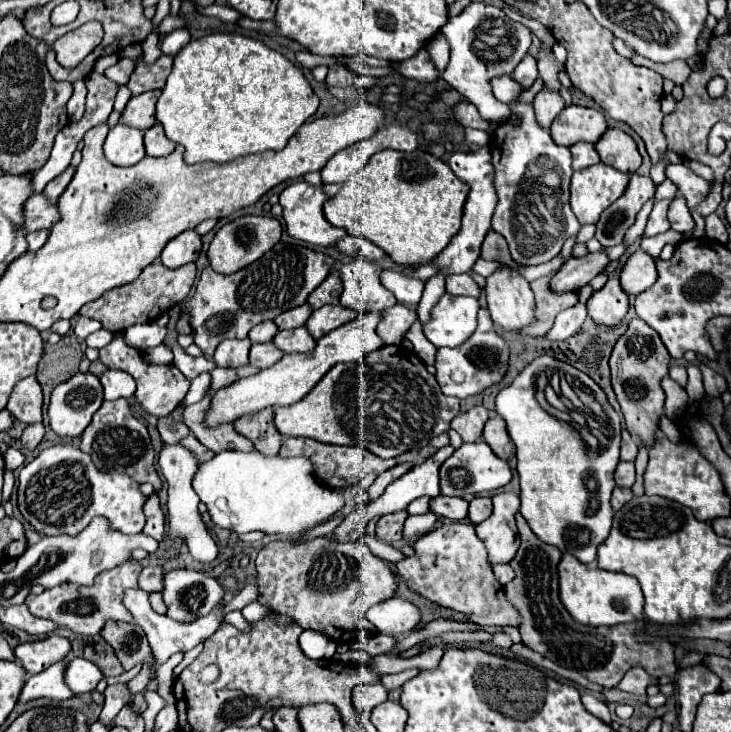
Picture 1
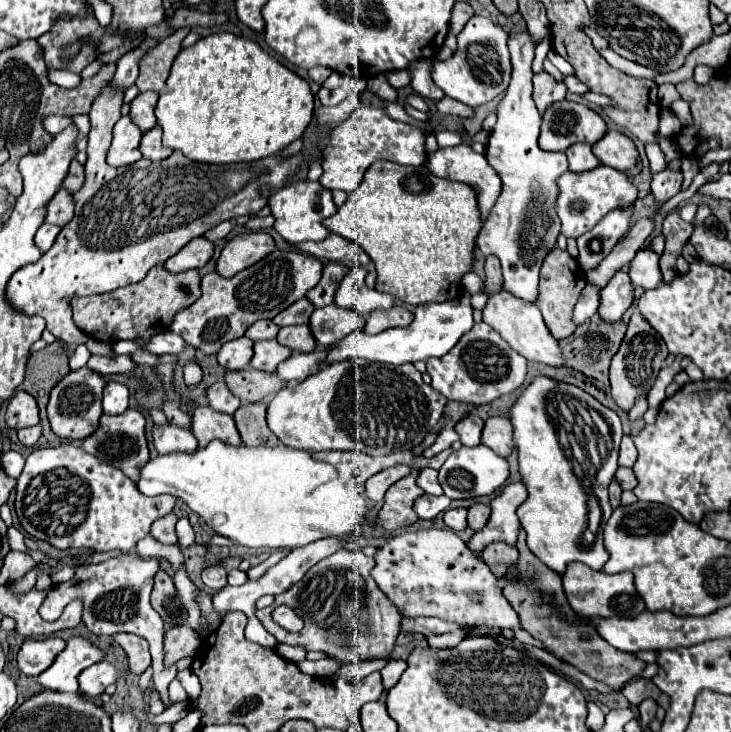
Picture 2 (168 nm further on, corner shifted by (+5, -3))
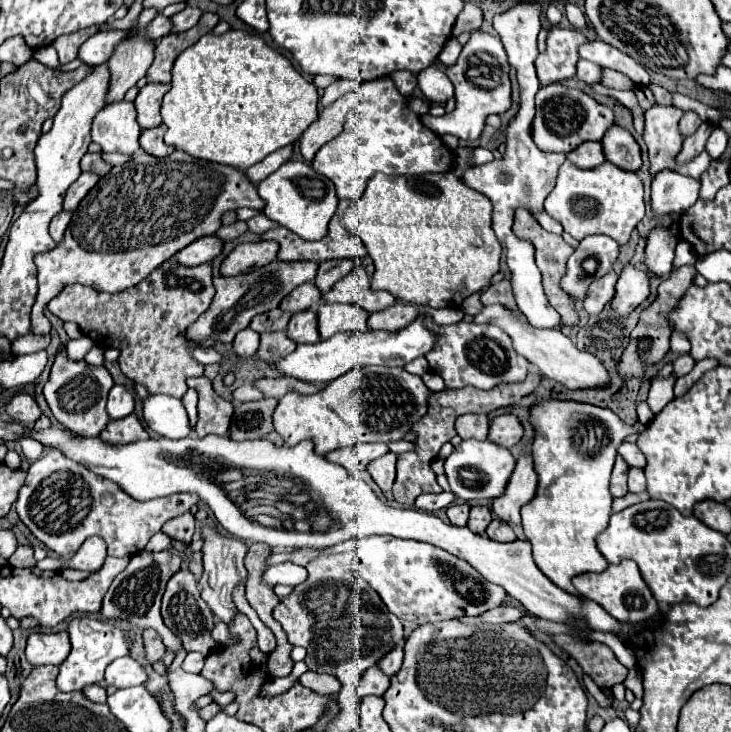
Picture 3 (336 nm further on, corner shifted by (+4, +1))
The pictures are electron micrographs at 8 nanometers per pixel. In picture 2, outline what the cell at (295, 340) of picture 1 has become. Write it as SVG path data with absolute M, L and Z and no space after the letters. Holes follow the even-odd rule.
M285 326L277 334L277 342L287 346L291 352L313 352L315 350L315 338L309 330L309 326Z

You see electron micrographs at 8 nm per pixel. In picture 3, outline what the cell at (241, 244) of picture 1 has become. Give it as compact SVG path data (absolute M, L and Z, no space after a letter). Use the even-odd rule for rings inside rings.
M250 242L238 244L220 266L222 276L246 274L252 268L262 268L276 260L278 244L276 242Z

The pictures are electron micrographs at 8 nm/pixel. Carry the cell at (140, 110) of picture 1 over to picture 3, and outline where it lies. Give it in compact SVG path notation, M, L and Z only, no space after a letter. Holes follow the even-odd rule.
M146 84L140 90L134 104L138 110L138 124L142 128L156 128L162 124L160 104L168 90L170 90L170 84Z

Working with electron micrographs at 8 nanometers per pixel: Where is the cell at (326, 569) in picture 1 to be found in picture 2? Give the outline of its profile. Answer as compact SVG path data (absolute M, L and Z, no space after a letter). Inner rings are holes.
M343 548L321 562L317 562L295 586L287 592L277 594L275 602L263 610L257 610L257 618L271 632L277 642L285 644L301 644L307 650L327 652L331 658L341 662L363 662L373 658L385 658L391 654L395 646L395 638L399 634L401 614L385 598L381 588L373 582L371 570L375 560L365 556L361 550ZM279 604L291 606L305 622L305 628L297 634L287 634L271 620L273 608Z

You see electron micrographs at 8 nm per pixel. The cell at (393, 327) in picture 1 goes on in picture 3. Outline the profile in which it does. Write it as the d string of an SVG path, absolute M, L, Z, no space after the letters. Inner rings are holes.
M394 304L382 312L374 312L368 318L368 326L372 330L386 330L386 332L396 332L402 330L402 326L408 326L414 318L418 318L418 306L414 304Z

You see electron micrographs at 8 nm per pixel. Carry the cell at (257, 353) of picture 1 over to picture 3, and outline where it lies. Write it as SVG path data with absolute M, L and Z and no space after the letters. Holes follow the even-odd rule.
M264 332L260 338L260 350L256 356L266 362L276 362L276 358L290 354L298 346L292 338L288 338L286 332Z

